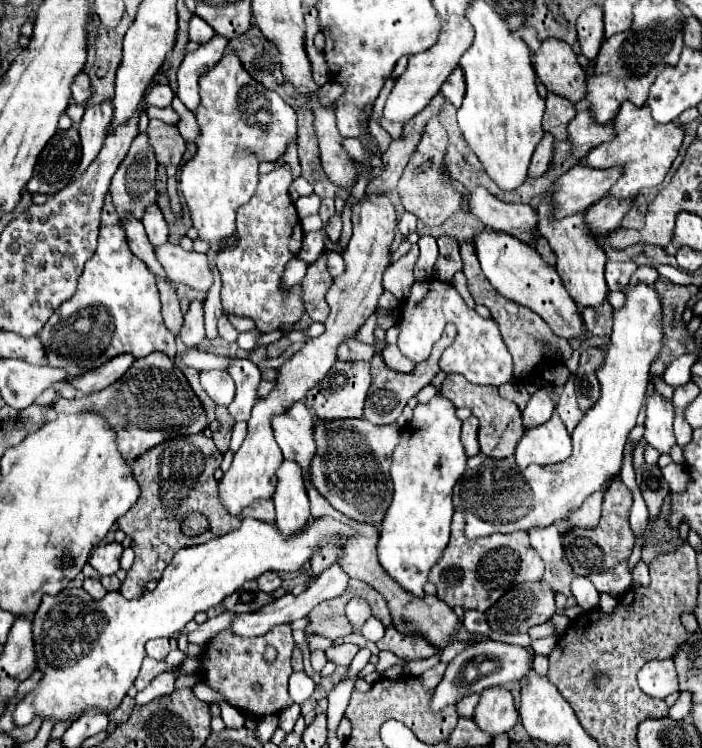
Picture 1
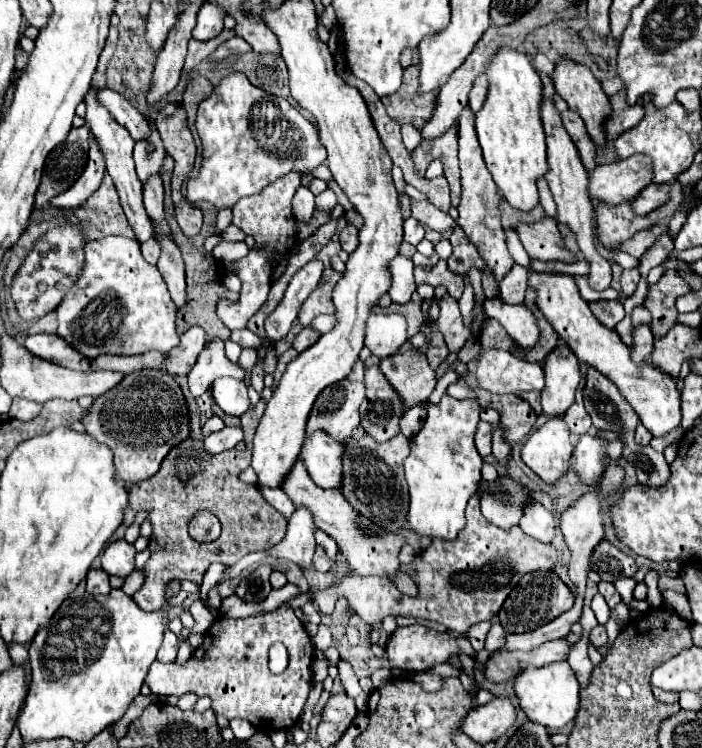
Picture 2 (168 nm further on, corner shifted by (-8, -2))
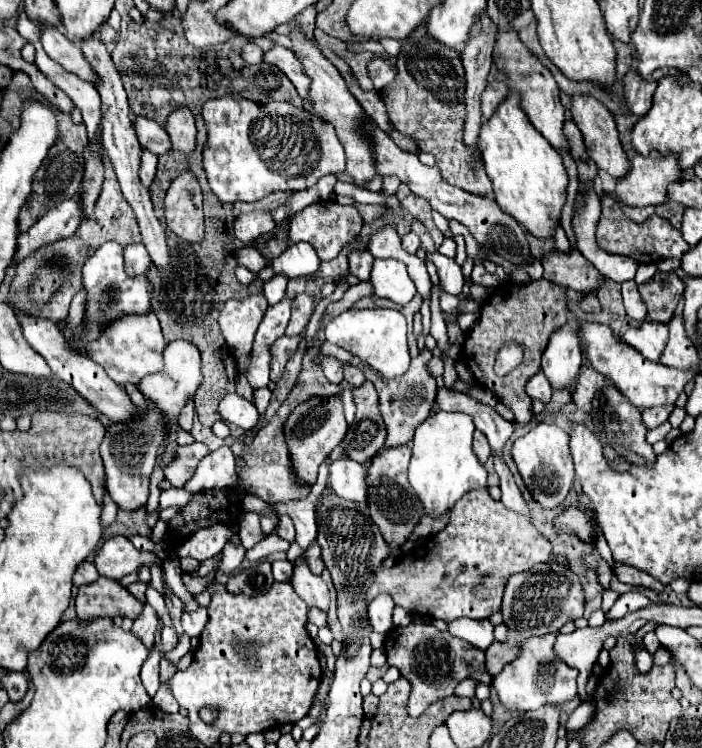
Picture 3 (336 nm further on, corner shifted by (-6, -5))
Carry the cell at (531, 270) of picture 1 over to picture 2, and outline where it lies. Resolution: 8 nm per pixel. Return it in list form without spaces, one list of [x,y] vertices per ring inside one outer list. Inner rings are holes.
[[[532,273],[528,277],[528,285],[536,289],[538,297],[538,309],[544,313],[548,323],[556,329],[560,339],[566,341],[566,345],[576,353],[576,357],[596,367],[600,373],[604,373],[612,383],[616,383],[622,397],[632,405],[632,409],[638,413],[640,421],[648,431],[652,431],[654,437],[660,437],[668,431],[672,431],[676,425],[680,425],[680,391],[676,389],[676,379],[668,373],[656,369],[652,363],[634,363],[630,357],[630,347],[622,343],[620,335],[614,329],[604,327],[598,323],[598,319],[592,315],[588,303],[580,297],[576,281],[570,275],[550,275],[550,273]]]

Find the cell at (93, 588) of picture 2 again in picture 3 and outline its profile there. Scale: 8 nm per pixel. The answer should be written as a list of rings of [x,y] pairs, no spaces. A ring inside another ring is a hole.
[[[86,560],[86,562],[82,562],[82,566],[78,566],[78,570],[74,574],[74,584],[88,586],[88,584],[94,584],[98,578],[100,578],[100,574],[98,574],[96,566],[90,560]]]

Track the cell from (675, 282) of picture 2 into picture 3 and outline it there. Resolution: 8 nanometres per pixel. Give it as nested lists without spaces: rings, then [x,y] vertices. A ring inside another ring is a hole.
[[[656,272],[646,284],[638,286],[638,292],[648,308],[648,318],[652,322],[670,322],[682,292],[684,284],[674,272]]]

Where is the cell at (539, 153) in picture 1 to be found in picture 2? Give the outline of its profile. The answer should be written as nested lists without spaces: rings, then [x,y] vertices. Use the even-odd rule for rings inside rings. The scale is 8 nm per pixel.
[[[544,179],[538,181],[538,189],[540,189],[540,205],[544,207],[544,211],[546,211],[548,217],[556,219],[556,205],[554,205],[552,193],[550,193],[550,189],[548,189],[548,185],[546,185]]]

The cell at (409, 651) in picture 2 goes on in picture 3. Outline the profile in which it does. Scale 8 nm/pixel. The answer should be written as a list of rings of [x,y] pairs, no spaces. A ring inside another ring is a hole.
[[[410,624],[406,628],[392,628],[384,640],[388,664],[398,668],[400,674],[412,684],[408,700],[410,716],[420,716],[432,702],[450,696],[456,684],[464,678],[478,678],[482,684],[490,684],[492,676],[486,674],[484,652],[466,640],[454,638],[448,632],[440,632],[432,624]]]

